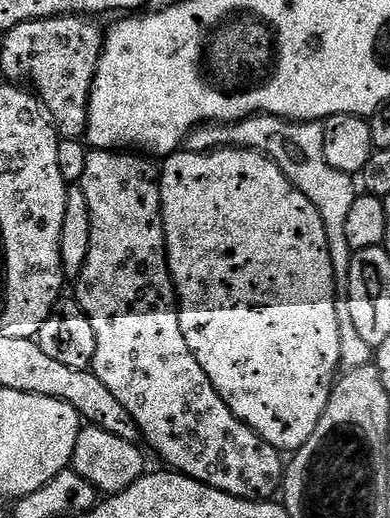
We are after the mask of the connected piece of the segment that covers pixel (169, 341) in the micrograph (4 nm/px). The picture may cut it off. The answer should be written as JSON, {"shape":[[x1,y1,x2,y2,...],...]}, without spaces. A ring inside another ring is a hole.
{"shape":[[91,149,85,159,85,175,81,175,77,185,85,195,85,203,89,203,91,234,89,235,89,255,85,259,85,267,81,271,81,275,74,282,75,293,73,293,73,297,79,302,80,307,85,311,85,315,89,315,89,323,93,323,93,335,97,335,97,351,90,370,97,375,97,379,101,379,101,383,105,383,105,387,109,387,109,391,113,391,113,395,117,395,117,403,121,403,121,407,125,407,125,411,129,411,129,415,133,415,142,438,145,441,147,439,152,449,167,464,164,466,170,467,176,473,183,473,187,477,197,479,217,491,225,491,229,495,240,497,246,501,271,501,274,498,274,493,276,496,280,492,283,483,284,454,280,450,274,449,265,439,261,439,261,435,257,435,257,431,253,431,241,419,237,419,237,415,233,415,233,411,229,411,225,399,221,399,217,387,213,387,213,383,209,383,209,375,205,375,201,363,197,363,197,355,193,355,193,351,189,351,189,343,185,343,185,335,181,335,179,298,175,295,175,284,171,282,171,272,167,262,167,240,163,226,161,187,158,183,160,176,161,173,156,162,135,151]]}

